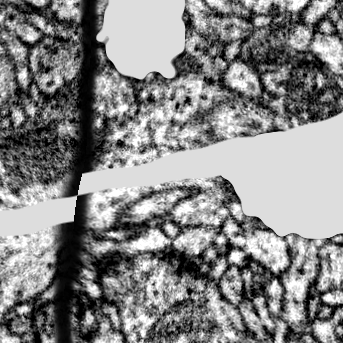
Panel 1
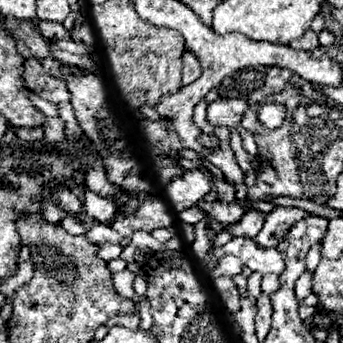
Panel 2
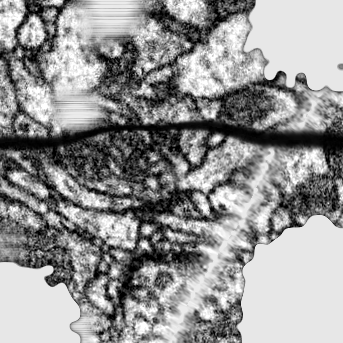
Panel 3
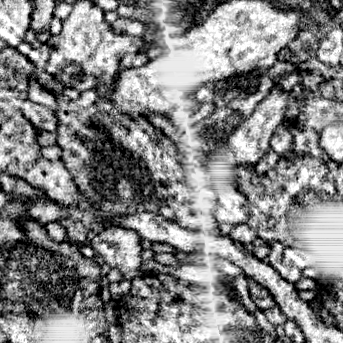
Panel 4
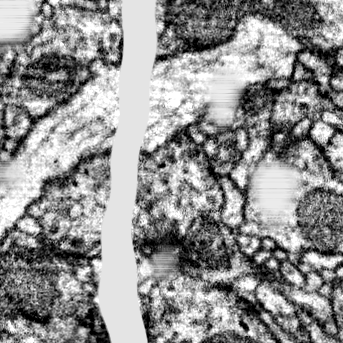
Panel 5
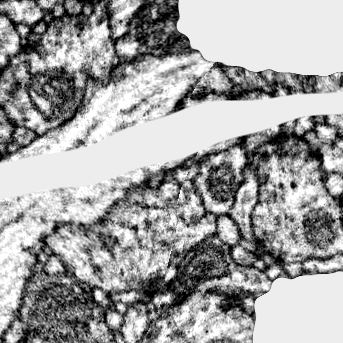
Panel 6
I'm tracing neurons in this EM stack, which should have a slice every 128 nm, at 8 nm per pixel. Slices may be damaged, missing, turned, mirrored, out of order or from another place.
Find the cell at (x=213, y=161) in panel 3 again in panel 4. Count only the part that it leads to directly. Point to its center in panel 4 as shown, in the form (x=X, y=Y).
(x=249, y=142)

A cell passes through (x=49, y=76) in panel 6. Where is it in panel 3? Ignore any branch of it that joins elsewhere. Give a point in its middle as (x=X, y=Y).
(x=72, y=65)

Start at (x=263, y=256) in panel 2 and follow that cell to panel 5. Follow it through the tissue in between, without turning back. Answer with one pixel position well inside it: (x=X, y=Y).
(x=313, y=260)

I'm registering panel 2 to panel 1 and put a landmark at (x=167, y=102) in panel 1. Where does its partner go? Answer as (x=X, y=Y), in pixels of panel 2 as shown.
(x=159, y=125)

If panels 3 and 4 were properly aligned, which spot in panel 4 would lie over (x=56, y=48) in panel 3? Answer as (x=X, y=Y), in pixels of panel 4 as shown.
(x=63, y=35)

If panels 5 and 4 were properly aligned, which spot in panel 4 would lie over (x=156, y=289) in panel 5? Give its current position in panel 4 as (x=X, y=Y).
(x=138, y=288)

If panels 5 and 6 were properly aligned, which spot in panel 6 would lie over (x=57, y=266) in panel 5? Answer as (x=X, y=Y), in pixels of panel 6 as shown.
(x=94, y=302)

